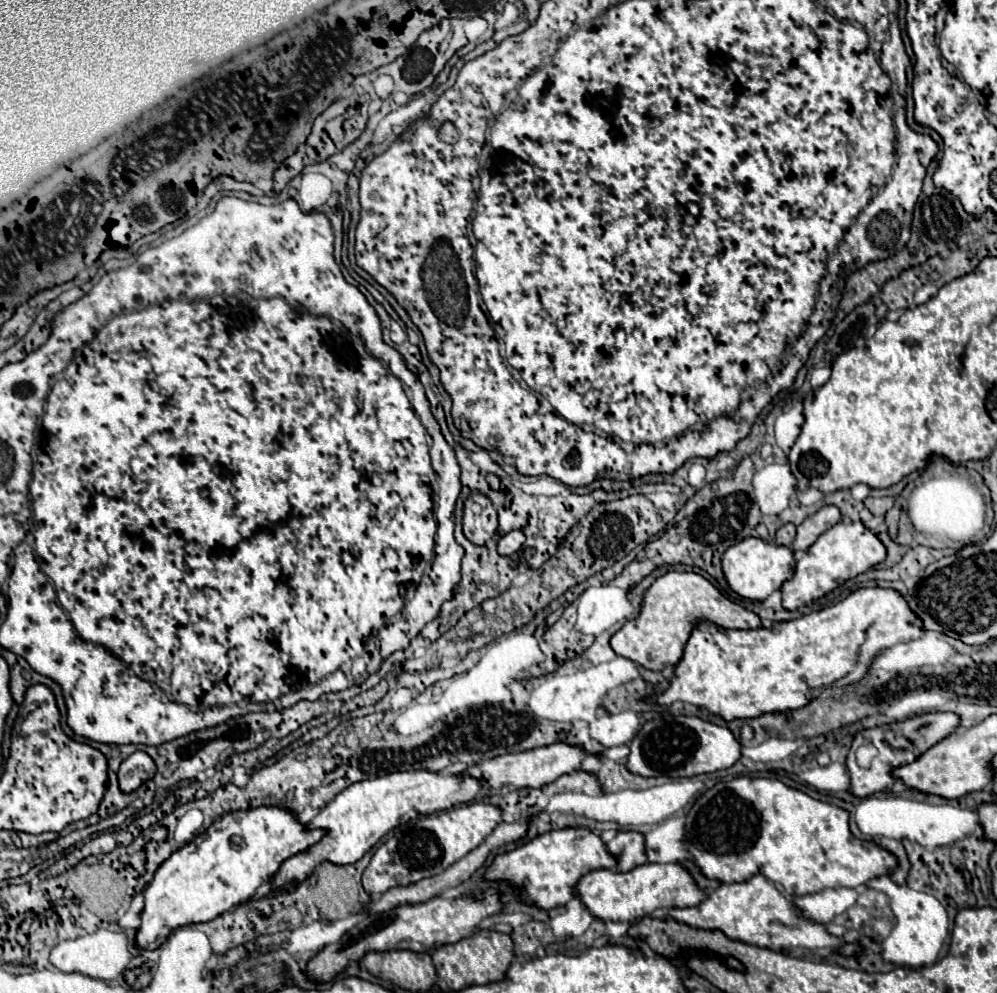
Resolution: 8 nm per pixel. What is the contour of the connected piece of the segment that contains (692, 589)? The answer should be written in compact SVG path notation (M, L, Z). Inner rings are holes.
M670 571L658 577L644 595L640 617L628 621L610 641L612 649L650 671L662 671L678 665L684 645L698 621L712 621L724 629L758 629L760 617L742 605L724 597L708 579L696 573Z

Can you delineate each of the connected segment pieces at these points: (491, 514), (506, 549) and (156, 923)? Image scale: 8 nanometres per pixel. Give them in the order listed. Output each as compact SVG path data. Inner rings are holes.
M472 493L464 503L462 526L470 543L484 545L490 541L498 529L498 515L492 501L480 493Z
M520 531L506 533L498 541L498 553L500 555L512 555L512 553L516 553L522 547L522 543L524 543L524 533L520 533Z
M258 807L222 815L156 869L144 889L136 947L158 949L174 929L212 921L244 903L286 859L304 853L322 835L324 831L308 831L306 825L300 825L296 817L282 807Z

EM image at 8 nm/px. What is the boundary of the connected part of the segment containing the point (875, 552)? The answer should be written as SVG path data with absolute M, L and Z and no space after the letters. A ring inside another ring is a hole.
M840 521L838 525L822 533L808 551L804 551L802 559L796 563L794 577L782 585L784 609L794 611L810 601L816 601L826 593L838 589L848 579L854 579L856 575L882 563L884 559L886 547L876 537L876 533L866 529L862 521Z

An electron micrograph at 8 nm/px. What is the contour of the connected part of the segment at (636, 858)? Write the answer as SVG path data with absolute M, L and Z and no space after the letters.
M618 831L612 841L606 843L610 855L618 859L618 869L628 871L636 865L646 863L644 855L644 835L636 831Z

